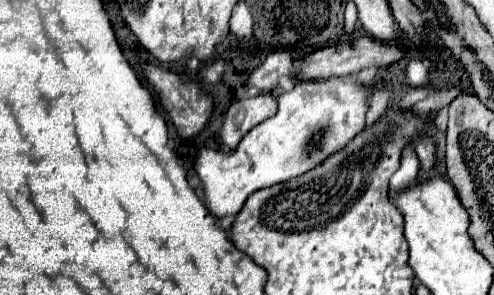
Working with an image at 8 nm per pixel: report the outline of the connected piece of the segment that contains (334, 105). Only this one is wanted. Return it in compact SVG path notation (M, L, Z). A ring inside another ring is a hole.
M356 78L300 80L290 92L278 96L278 112L254 126L234 152L200 150L194 168L204 186L208 210L216 218L238 214L252 192L296 178L316 168L336 150L342 150L364 130L372 90L372 84Z

